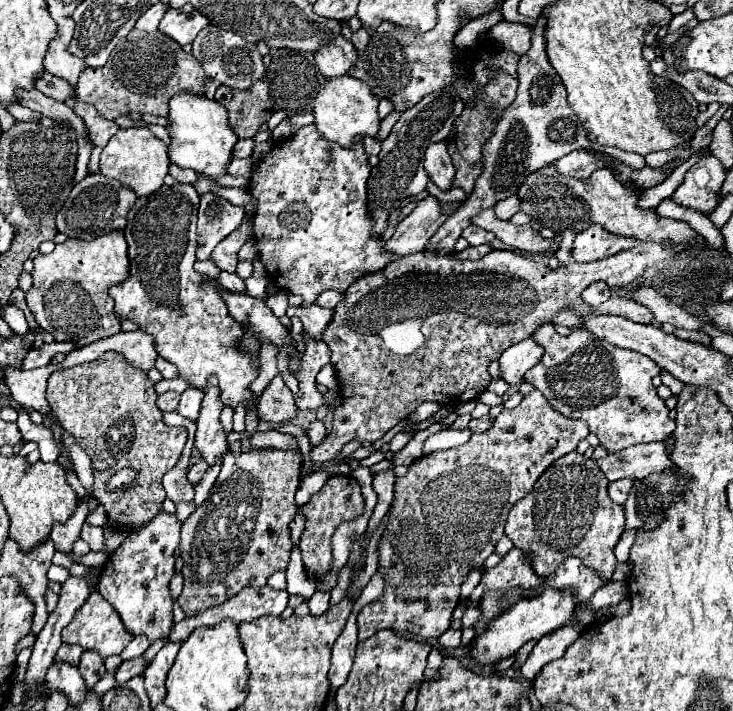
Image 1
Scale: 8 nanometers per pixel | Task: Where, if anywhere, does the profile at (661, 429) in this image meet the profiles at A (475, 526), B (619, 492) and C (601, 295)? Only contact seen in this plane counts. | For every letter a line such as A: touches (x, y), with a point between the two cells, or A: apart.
A: touches (561, 412)
B: apart
C: apart

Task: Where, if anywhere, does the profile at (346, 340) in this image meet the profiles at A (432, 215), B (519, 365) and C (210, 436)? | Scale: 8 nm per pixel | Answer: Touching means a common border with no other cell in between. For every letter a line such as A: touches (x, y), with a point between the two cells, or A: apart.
A: touches (409, 254)
B: touches (513, 344)
C: apart

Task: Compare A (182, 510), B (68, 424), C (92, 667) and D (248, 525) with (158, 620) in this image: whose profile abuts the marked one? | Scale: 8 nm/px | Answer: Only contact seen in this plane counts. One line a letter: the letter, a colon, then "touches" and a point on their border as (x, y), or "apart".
A: touches (177, 519)
B: touches (147, 521)
C: apart
D: touches (179, 536)

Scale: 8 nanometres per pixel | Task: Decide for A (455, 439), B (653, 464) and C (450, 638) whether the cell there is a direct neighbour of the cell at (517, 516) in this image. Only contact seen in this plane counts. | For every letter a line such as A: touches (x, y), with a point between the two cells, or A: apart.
A: apart
B: touches (602, 471)
C: apart

